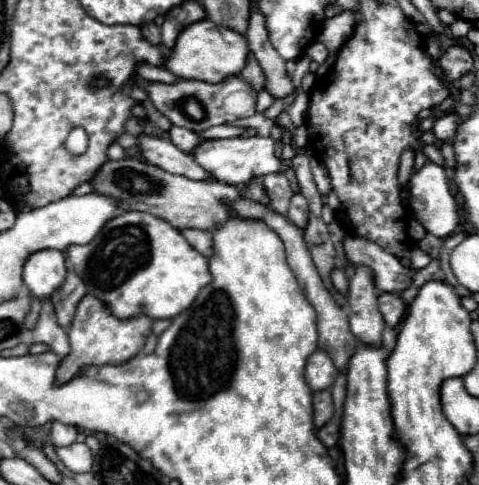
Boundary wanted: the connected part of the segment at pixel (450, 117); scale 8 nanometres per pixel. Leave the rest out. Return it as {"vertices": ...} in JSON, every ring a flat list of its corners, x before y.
{"vertices":[[445,114,443,118,435,120,431,132,441,142,451,142,453,136,455,136,455,132,457,132,457,124,459,124,459,116,457,114]]}

